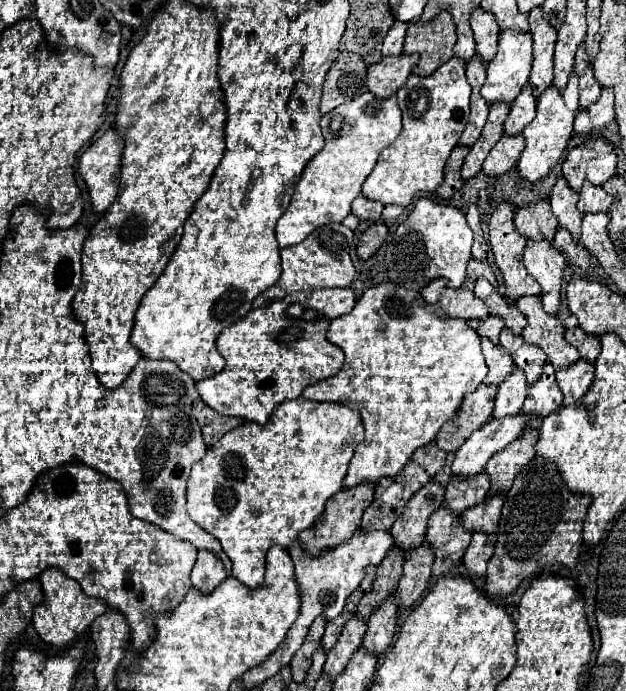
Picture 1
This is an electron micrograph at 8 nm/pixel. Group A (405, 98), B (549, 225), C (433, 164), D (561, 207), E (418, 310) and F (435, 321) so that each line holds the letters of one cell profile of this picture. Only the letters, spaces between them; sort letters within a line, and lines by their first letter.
A C
B
D
E F

